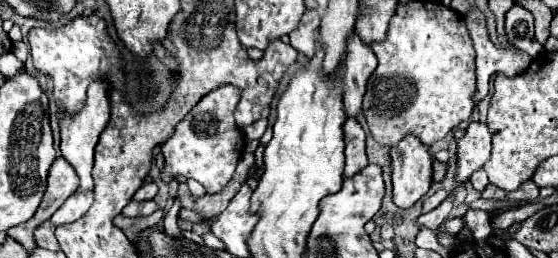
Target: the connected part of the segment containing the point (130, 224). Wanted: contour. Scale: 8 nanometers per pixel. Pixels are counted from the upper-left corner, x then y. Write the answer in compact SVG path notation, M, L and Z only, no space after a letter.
M157 210L155 214L151 214L151 216L143 216L143 218L117 216L117 218L115 218L115 224L117 224L121 230L125 230L127 238L129 238L131 242L135 242L137 234L139 234L143 228L155 226L155 224L157 224L157 222L161 222L161 220L163 220L163 210Z

